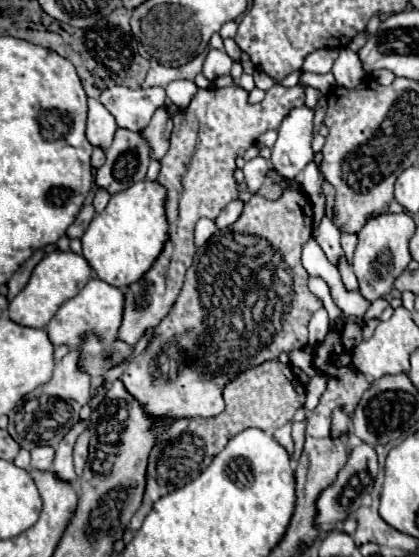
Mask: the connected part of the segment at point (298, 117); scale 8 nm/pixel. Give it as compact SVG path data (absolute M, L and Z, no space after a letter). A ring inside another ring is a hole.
M298 107L290 111L278 129L278 141L272 147L270 163L284 179L294 179L314 157L312 119L312 109Z

